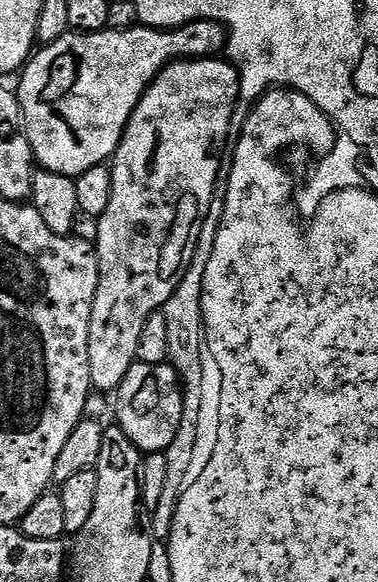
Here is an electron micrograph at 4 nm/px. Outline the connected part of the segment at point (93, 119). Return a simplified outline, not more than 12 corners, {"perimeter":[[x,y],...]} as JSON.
{"perimeter":[[218,21],[68,31],[23,66],[46,172],[114,154],[155,76],[211,59]]}

